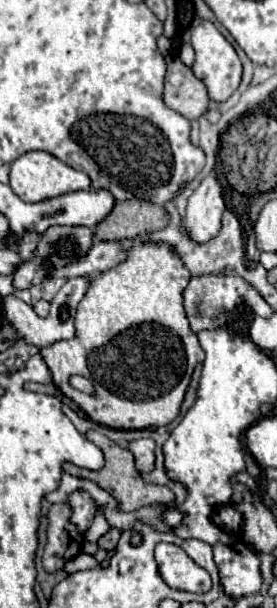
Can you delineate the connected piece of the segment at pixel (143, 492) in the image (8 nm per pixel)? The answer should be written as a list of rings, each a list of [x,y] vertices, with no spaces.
[[[87,431],[85,437],[103,451],[103,455],[105,455],[105,467],[99,469],[99,471],[89,471],[89,469],[81,469],[77,465],[63,465],[65,473],[71,473],[75,477],[85,477],[85,479],[91,479],[91,481],[99,483],[107,493],[111,493],[113,497],[119,499],[119,505],[121,505],[123,511],[135,511],[135,509],[139,509],[143,505],[153,505],[153,503],[169,505],[169,503],[175,501],[175,493],[169,487],[147,483],[141,477],[141,473],[135,469],[135,459],[133,459],[133,453],[129,449],[121,449],[109,437],[105,437],[105,435],[97,433],[97,431]]]

